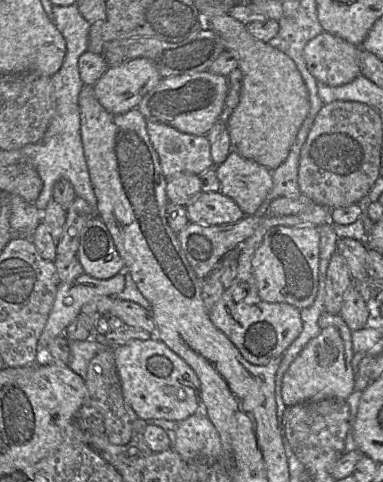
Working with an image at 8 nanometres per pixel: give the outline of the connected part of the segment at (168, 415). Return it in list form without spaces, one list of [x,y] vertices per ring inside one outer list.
[[[156,337],[133,340],[113,350],[125,401],[139,419],[183,421],[202,410],[199,379],[194,370]]]

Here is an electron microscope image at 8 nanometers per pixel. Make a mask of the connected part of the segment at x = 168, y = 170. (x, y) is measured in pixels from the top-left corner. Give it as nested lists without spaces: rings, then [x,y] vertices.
[[[147,121],[147,133],[166,179],[183,172],[200,175],[215,166],[206,135],[184,133],[154,121]]]

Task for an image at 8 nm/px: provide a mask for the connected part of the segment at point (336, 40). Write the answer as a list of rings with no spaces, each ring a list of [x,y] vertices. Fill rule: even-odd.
[[[325,31],[305,45],[304,59],[317,83],[327,86],[342,86],[361,74],[358,46]]]

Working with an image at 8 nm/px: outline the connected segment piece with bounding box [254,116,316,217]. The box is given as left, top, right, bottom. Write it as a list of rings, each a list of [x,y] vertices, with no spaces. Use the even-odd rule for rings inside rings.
[[[308,116],[303,127],[299,129],[296,139],[286,160],[272,171],[273,186],[265,201],[254,215],[264,217],[268,215],[268,207],[272,200],[280,197],[298,197],[301,195],[298,186],[298,168],[300,150],[305,143],[308,133],[316,116]]]

